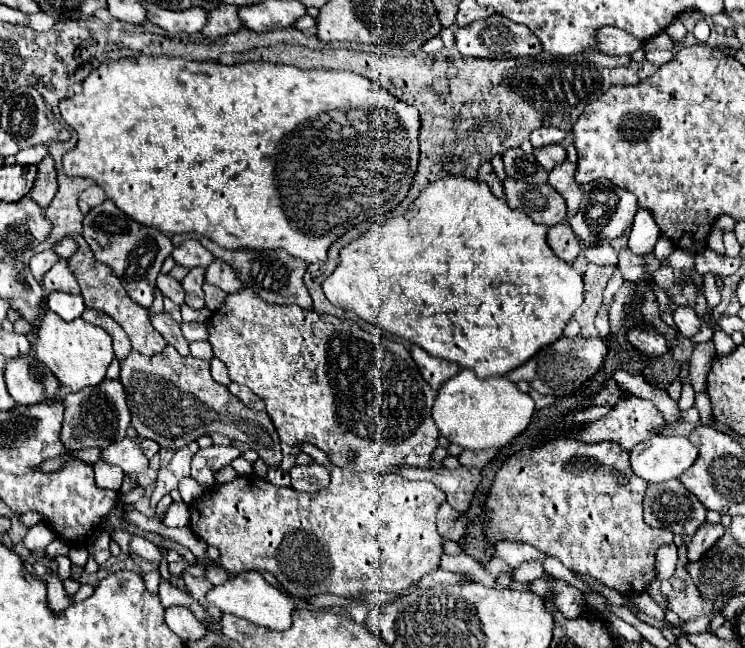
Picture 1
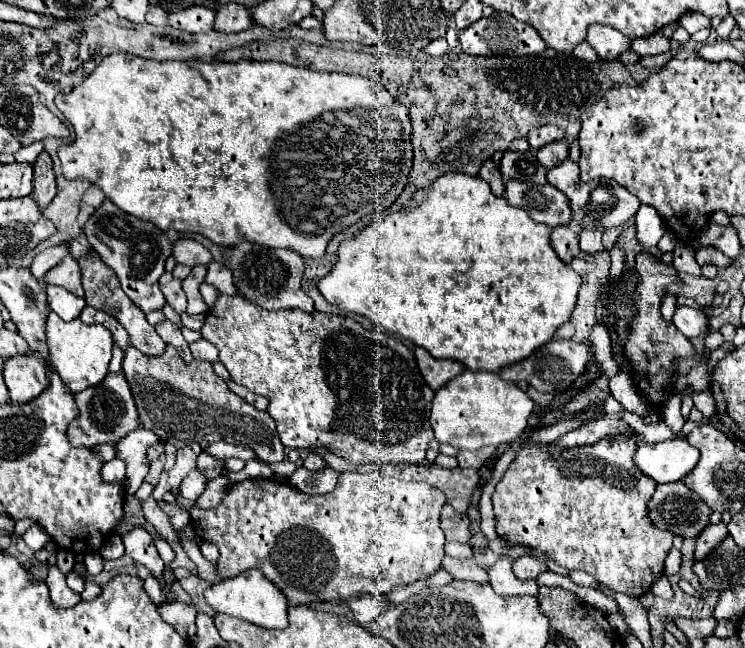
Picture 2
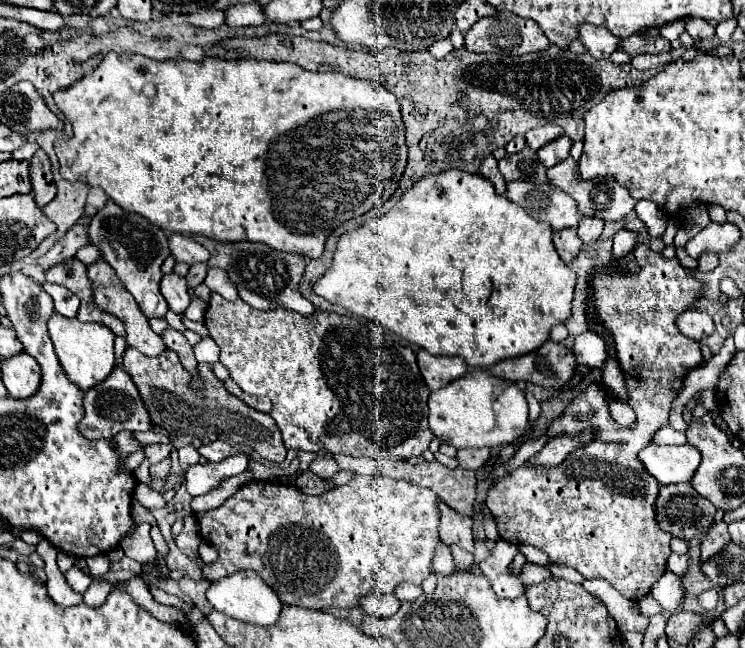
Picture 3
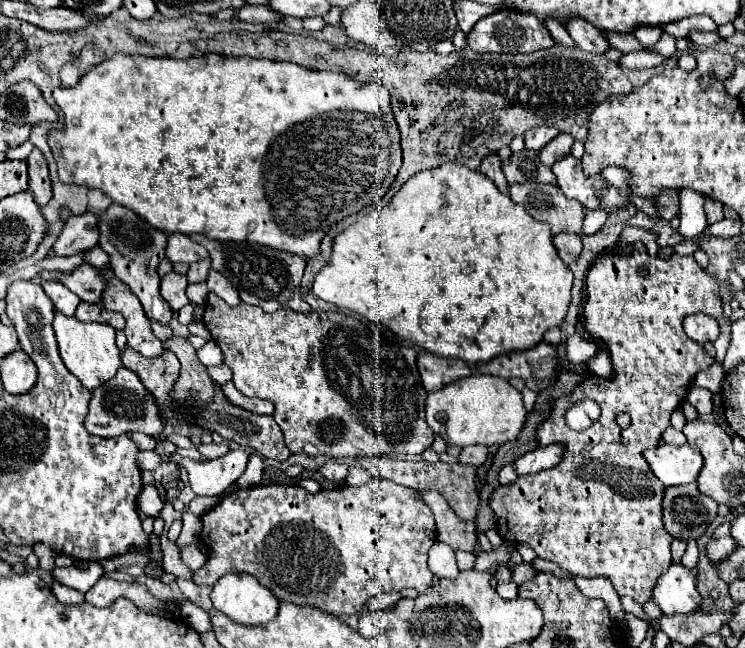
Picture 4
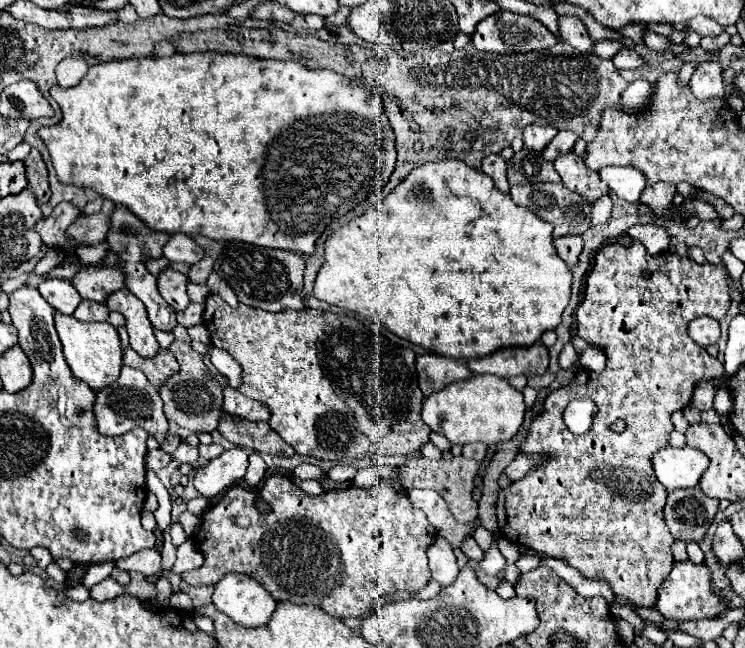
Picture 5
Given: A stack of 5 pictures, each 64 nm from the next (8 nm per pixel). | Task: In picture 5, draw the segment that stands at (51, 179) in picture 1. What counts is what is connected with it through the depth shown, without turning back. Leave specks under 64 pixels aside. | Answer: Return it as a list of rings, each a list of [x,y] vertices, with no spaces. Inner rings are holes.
[[[30,150],[28,158],[24,160],[26,166],[26,178],[28,178],[28,188],[34,192],[38,204],[44,204],[50,200],[50,188],[48,188],[48,172],[44,166],[44,160],[38,150]]]

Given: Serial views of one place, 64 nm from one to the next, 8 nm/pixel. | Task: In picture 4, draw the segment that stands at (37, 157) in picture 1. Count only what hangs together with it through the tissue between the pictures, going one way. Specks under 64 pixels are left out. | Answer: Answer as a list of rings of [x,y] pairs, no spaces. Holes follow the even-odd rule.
[[[24,142],[22,146],[18,146],[18,148],[14,148],[14,150],[10,150],[6,156],[8,156],[8,160],[26,160],[28,158],[28,154],[32,152],[32,144],[30,142]]]

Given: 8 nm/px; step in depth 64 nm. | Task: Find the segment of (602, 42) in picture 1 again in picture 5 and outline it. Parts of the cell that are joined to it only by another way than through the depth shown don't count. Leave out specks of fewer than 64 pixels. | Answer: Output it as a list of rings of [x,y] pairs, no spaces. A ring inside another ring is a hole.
[[[560,16],[558,18],[558,30],[560,30],[564,42],[578,48],[580,52],[590,52],[592,40],[590,40],[584,24],[580,22],[580,18],[576,18],[576,16]]]

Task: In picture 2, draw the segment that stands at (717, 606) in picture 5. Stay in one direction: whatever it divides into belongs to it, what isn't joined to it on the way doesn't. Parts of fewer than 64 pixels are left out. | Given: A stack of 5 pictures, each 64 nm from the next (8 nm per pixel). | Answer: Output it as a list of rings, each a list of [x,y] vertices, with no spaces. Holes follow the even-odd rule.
[[[662,576],[660,580],[656,580],[656,584],[652,586],[650,592],[652,592],[654,596],[662,598],[664,602],[672,602],[672,600],[674,600],[674,590],[672,590],[672,586],[670,586],[668,576]]]

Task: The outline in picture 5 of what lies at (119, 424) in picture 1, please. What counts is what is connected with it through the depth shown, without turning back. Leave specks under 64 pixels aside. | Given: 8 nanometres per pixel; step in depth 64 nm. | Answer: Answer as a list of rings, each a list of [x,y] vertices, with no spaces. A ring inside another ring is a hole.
[[[122,366],[120,378],[110,386],[98,390],[96,394],[96,422],[100,432],[108,436],[120,436],[134,428],[146,428],[152,436],[168,432],[168,420],[162,410],[162,400],[158,390],[146,380],[146,376],[136,370]]]

